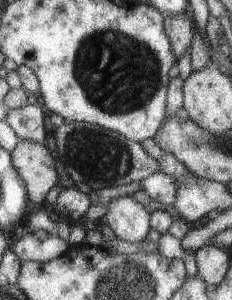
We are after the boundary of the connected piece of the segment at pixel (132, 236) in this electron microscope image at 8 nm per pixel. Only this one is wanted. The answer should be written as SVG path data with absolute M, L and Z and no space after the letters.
M129 195L113 199L102 217L115 235L127 242L141 242L152 231L151 213Z

